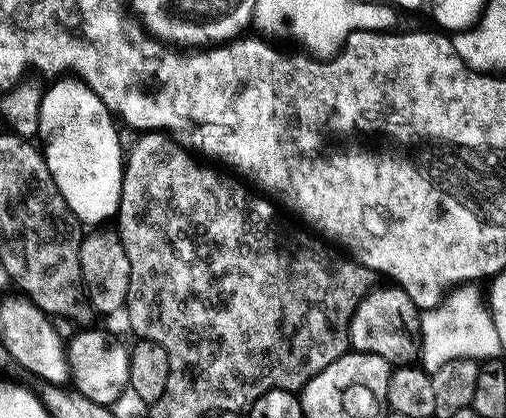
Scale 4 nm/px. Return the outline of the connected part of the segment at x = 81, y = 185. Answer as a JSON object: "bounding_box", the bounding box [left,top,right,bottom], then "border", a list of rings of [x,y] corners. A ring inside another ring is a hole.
{"bounding_box":[37,76,124,225],"border":[[[64,76],[51,82],[54,83],[41,93],[37,133],[39,141],[42,140],[40,148],[49,174],[79,223],[86,225],[100,224],[108,219],[111,221],[118,213],[122,198],[124,168],[124,146],[120,144],[117,123],[107,106],[82,81],[73,76]]]}

